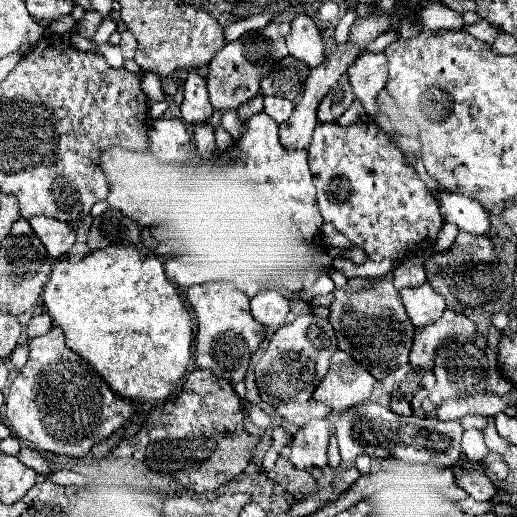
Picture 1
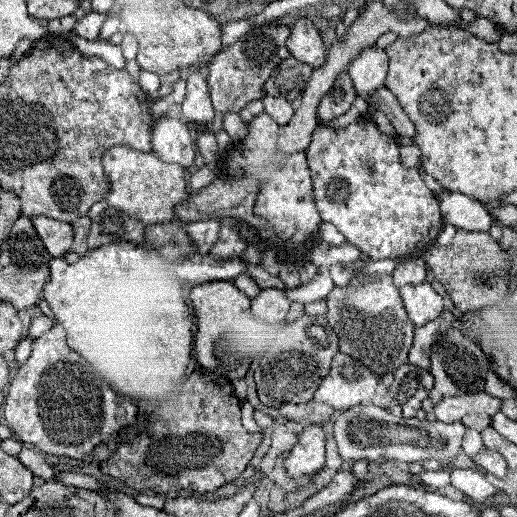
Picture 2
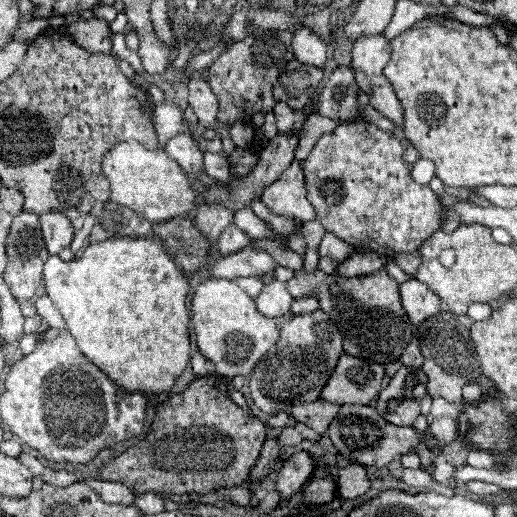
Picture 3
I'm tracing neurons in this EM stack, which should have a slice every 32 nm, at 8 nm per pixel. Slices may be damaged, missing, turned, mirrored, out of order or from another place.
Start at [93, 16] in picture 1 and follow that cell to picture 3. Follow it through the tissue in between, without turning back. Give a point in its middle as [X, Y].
[93, 35]

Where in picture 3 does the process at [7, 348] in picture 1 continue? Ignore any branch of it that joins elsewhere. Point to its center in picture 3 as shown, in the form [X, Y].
[13, 318]

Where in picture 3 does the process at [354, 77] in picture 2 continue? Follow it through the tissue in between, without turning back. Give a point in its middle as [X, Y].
[370, 57]

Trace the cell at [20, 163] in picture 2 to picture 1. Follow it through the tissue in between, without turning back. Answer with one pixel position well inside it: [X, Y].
[40, 133]

